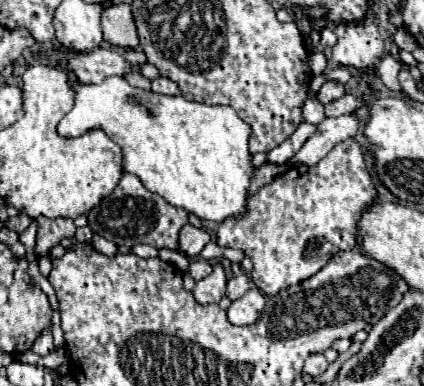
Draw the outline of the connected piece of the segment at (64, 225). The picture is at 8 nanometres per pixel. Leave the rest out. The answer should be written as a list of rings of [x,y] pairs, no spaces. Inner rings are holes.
[[[38,217],[38,235],[36,235],[36,257],[48,257],[50,249],[60,245],[64,237],[72,239],[76,233],[76,225],[72,219],[46,219]]]

